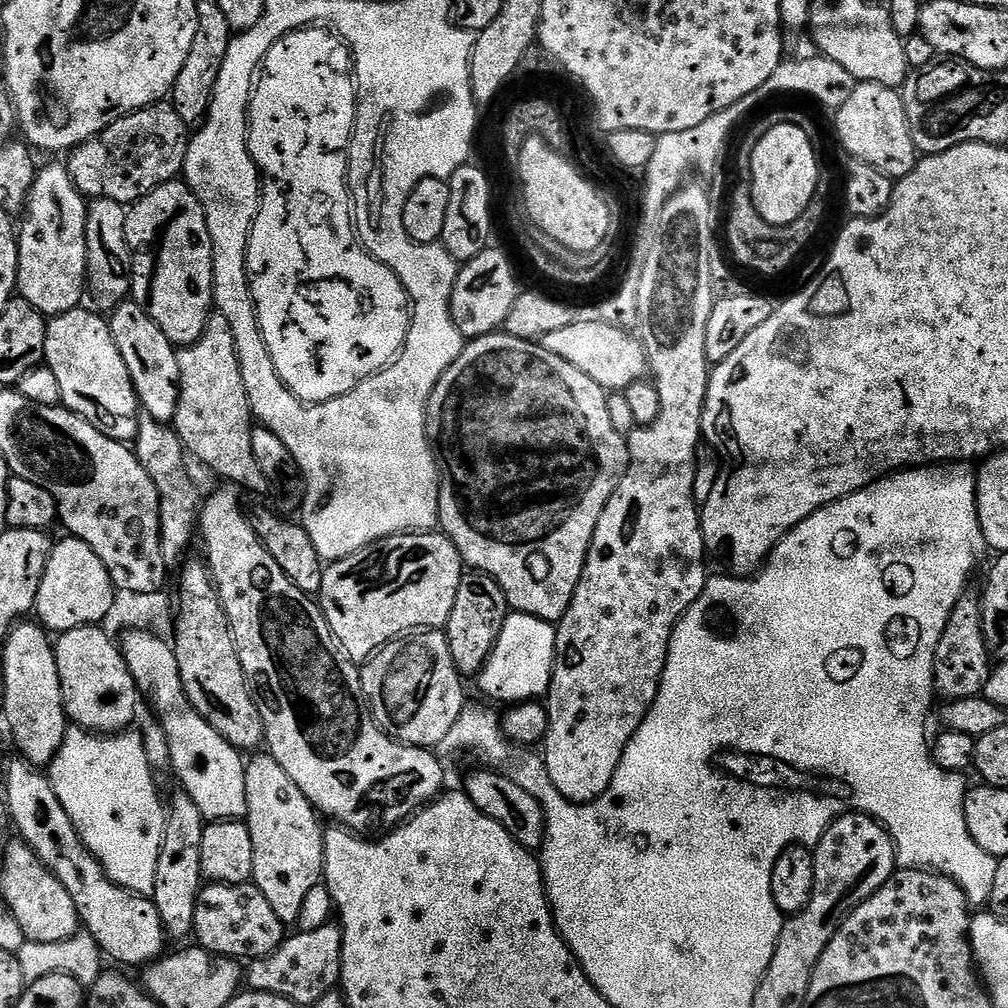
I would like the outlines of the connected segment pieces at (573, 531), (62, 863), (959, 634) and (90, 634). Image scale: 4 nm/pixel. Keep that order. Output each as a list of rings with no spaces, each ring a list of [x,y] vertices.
[[[501,330],[492,332],[489,336],[480,336],[476,340],[467,341],[463,354],[448,367],[446,374],[442,374],[438,386],[434,386],[428,403],[428,418],[434,422],[434,428],[436,424],[437,430],[440,431],[438,452],[443,463],[444,460],[448,463],[448,472],[446,468],[440,485],[438,521],[444,535],[452,539],[458,554],[469,569],[482,572],[498,582],[512,612],[525,612],[549,622],[560,621],[566,614],[574,598],[574,590],[582,578],[582,570],[586,566],[598,518],[602,518],[602,510],[606,510],[610,494],[614,494],[618,482],[622,482],[628,469],[628,441],[625,433],[616,432],[610,422],[605,389],[600,388],[598,382],[594,382],[594,378],[582,374],[578,366],[566,362],[566,358],[550,354],[550,350],[546,350],[543,343],[514,338]]]
[[[23,758],[15,759],[9,762],[8,769],[4,772],[5,797],[3,796],[3,799],[7,803],[11,823],[14,828],[16,824],[17,830],[20,831],[19,839],[28,844],[30,850],[34,850],[36,857],[51,870],[54,878],[58,878],[58,882],[62,882],[62,886],[66,886],[66,894],[70,894],[70,898],[74,898],[74,906],[80,915],[83,931],[93,936],[94,942],[97,943],[101,953],[107,959],[109,956],[110,959],[117,960],[120,964],[147,966],[153,960],[160,959],[165,951],[166,933],[162,926],[162,918],[156,909],[156,903],[151,898],[137,896],[135,892],[126,890],[108,879],[104,868],[94,859],[88,847],[82,842],[74,822],[70,822],[70,814],[66,814],[53,781],[45,773],[44,777],[40,773],[43,771],[39,767],[28,763],[27,760]]]
[[[966,594],[954,606],[950,614],[950,622],[946,622],[946,630],[938,642],[938,650],[934,654],[934,692],[941,701],[961,700],[981,695],[988,681],[990,671],[990,653],[984,641],[984,613],[979,599]]]
[[[82,626],[69,632],[59,633],[55,637],[56,661],[58,662],[58,678],[62,686],[62,702],[64,712],[75,727],[83,728],[86,732],[97,734],[120,734],[132,724],[136,716],[136,707],[142,704],[140,690],[124,661],[124,653],[114,639],[104,633],[100,626]]]

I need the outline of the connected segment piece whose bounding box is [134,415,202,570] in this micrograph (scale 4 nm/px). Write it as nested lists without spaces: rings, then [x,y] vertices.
[[[141,415],[134,451],[160,495],[160,545],[164,563],[169,569],[179,569],[189,555],[187,552],[192,544],[192,535],[197,535],[198,513],[202,507],[202,496],[196,493],[196,484],[192,481],[191,470],[188,469],[190,460],[184,443],[177,436],[175,427],[159,424],[154,418]]]

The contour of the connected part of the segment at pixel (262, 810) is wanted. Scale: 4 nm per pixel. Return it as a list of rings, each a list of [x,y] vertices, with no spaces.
[[[256,754],[247,761],[246,823],[250,842],[254,842],[252,880],[266,894],[274,914],[286,925],[295,925],[302,902],[309,890],[324,878],[324,834],[322,823],[312,803],[290,782],[290,774],[278,766],[271,754]]]

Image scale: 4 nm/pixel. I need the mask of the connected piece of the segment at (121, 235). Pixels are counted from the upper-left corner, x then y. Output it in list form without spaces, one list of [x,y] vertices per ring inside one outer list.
[[[98,198],[88,204],[86,214],[86,246],[88,247],[87,291],[91,303],[101,313],[111,314],[132,295],[132,251],[126,242],[128,208],[110,198]]]

